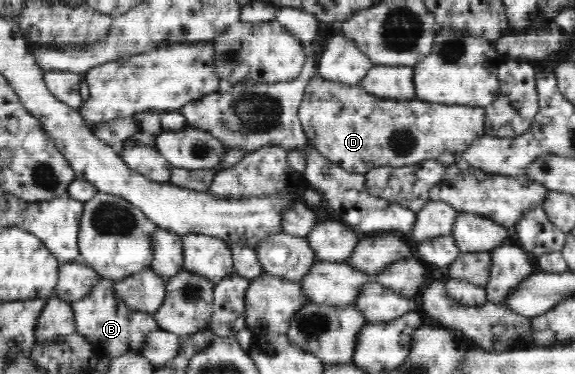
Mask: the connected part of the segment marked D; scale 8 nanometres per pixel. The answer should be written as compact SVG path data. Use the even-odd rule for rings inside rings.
M317 73L298 108L308 142L341 168L366 176L381 166L409 166L425 160L453 164L477 138L485 137L485 117L484 107L379 98L358 84L325 80Z

